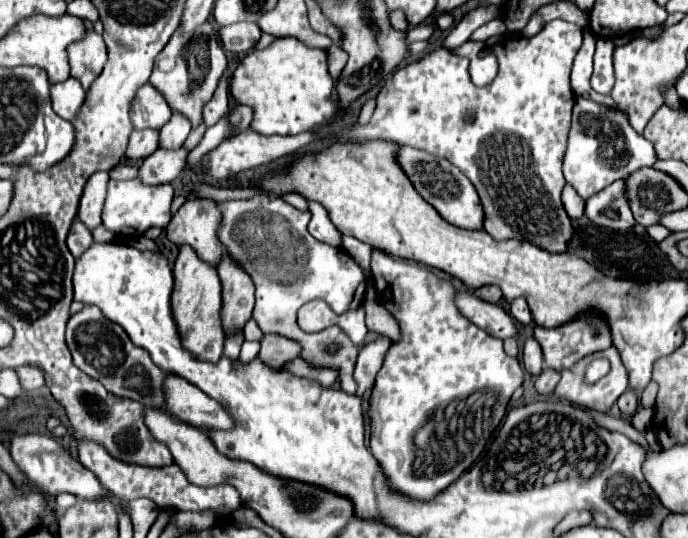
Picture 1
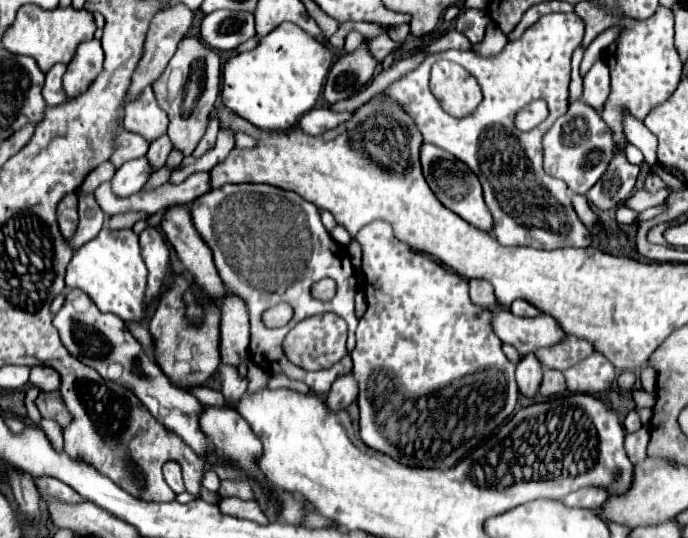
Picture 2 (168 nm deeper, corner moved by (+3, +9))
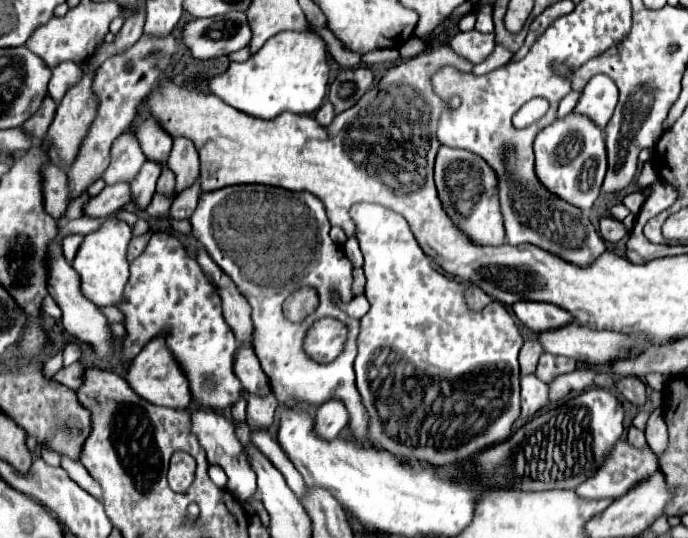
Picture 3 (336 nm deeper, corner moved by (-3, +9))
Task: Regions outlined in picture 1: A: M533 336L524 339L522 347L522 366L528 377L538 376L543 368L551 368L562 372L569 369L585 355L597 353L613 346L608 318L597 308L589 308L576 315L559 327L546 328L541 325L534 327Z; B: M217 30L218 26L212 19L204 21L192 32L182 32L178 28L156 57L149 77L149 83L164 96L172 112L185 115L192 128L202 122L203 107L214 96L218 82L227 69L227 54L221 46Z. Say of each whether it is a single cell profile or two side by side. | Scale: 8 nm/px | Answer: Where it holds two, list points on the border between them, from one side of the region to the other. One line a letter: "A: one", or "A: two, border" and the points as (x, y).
A: two, border (533, 336), (541, 349), (544, 366)
B: one

